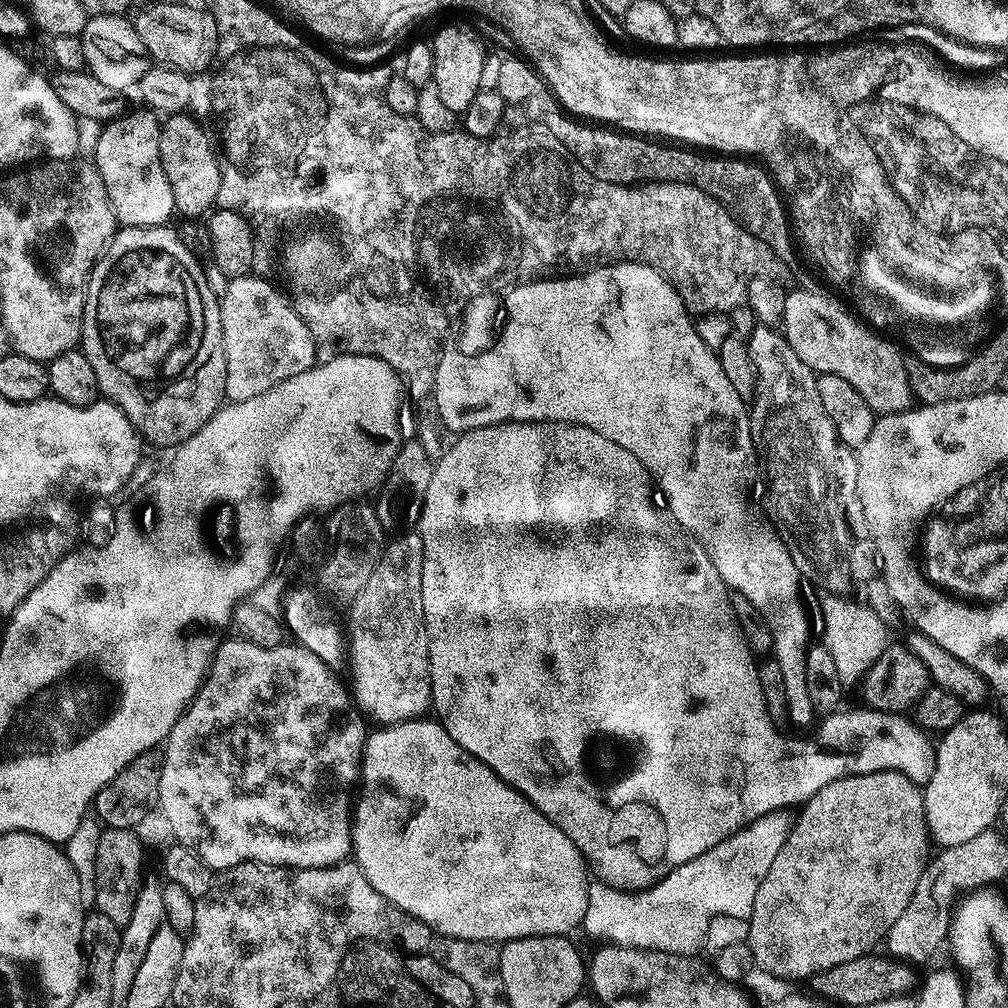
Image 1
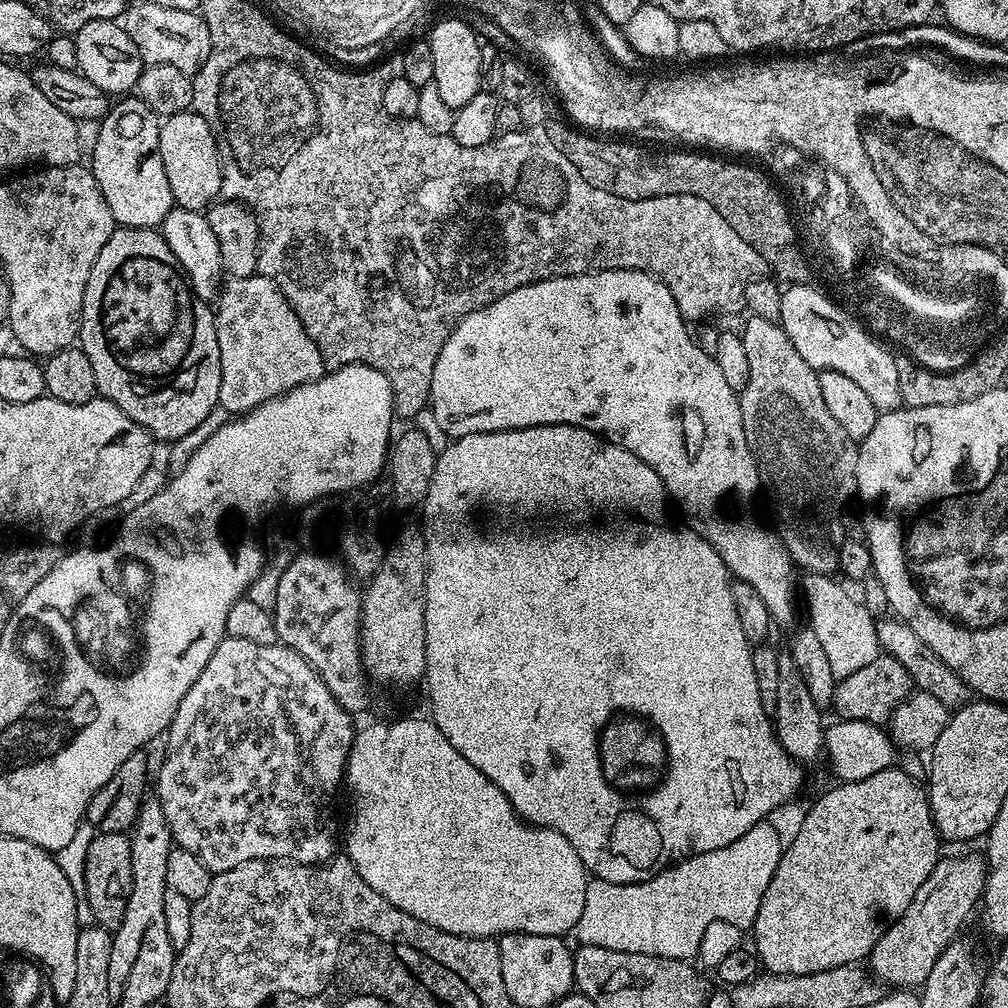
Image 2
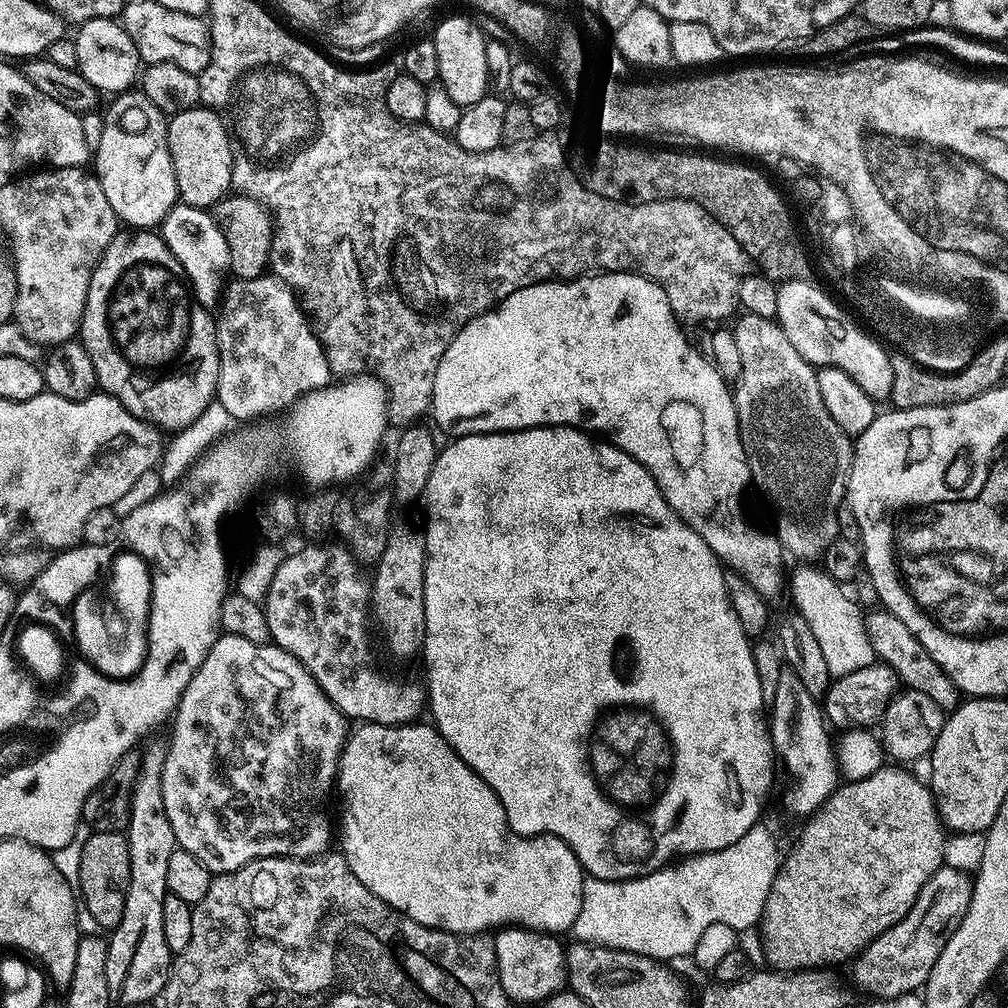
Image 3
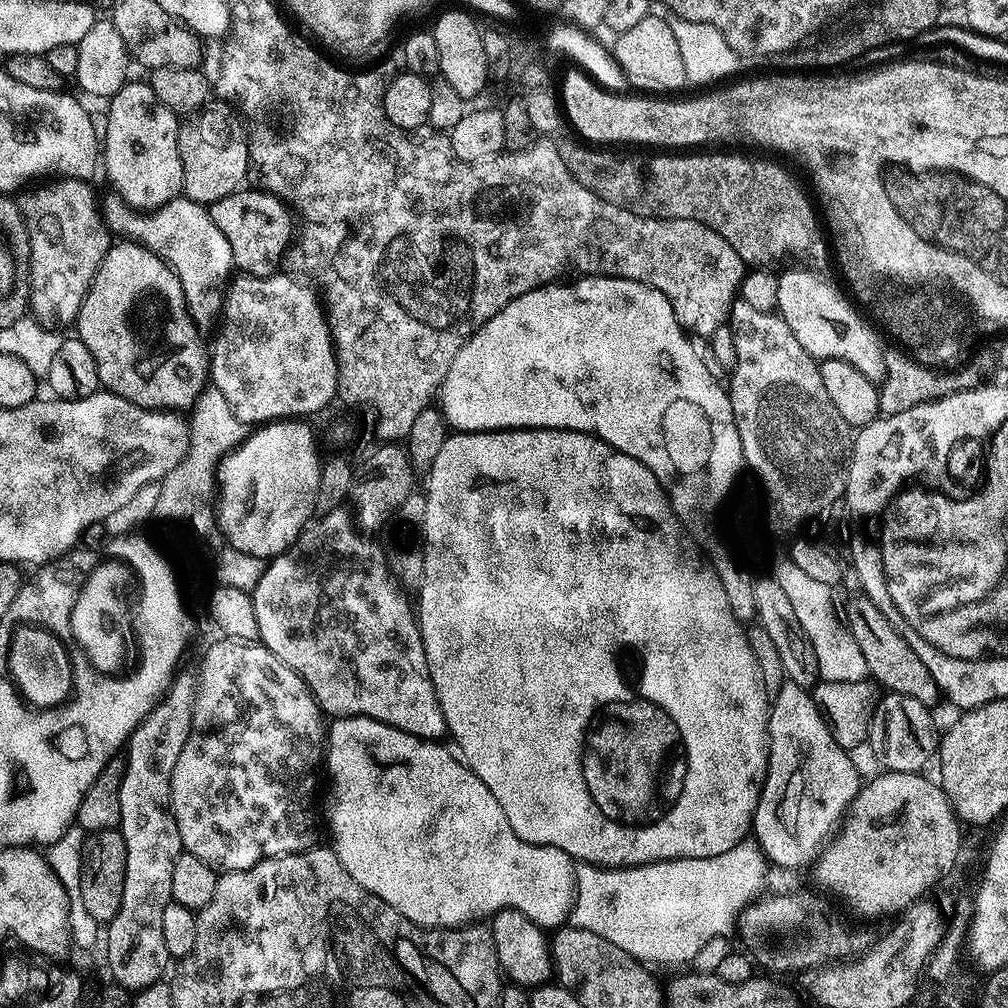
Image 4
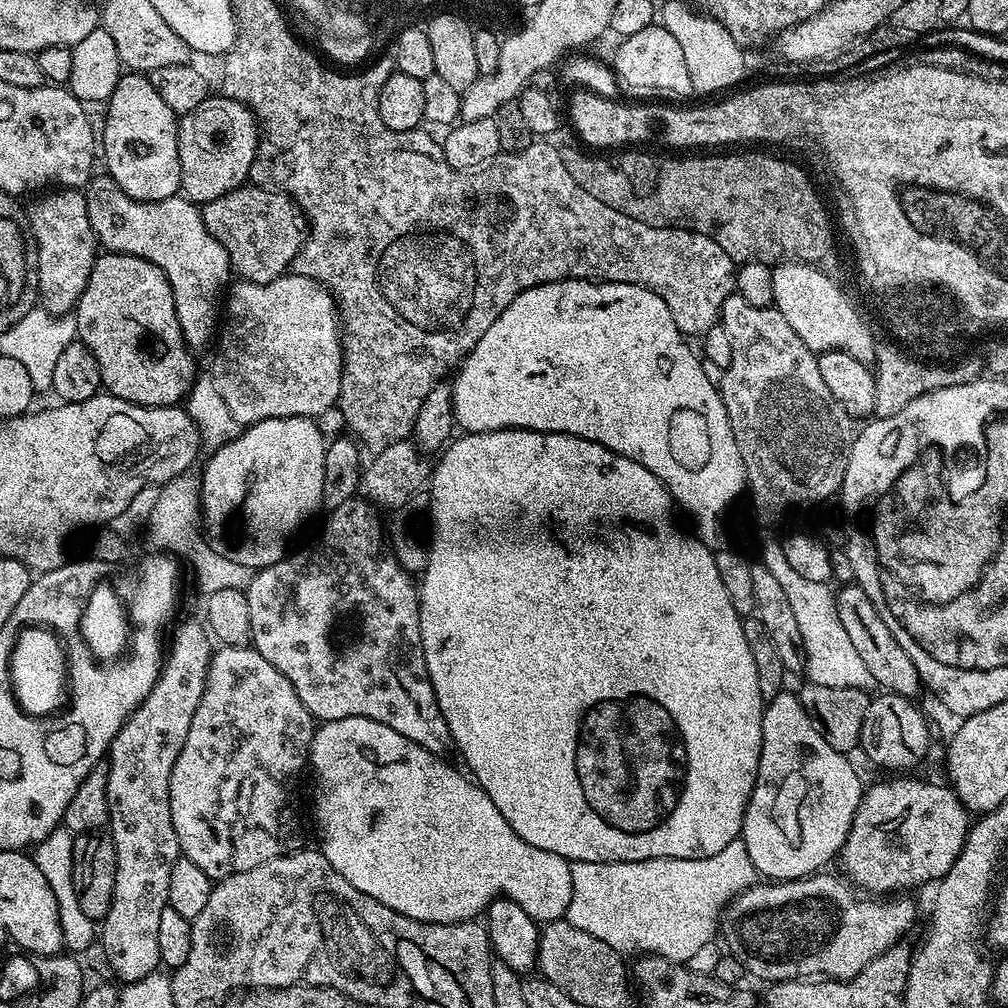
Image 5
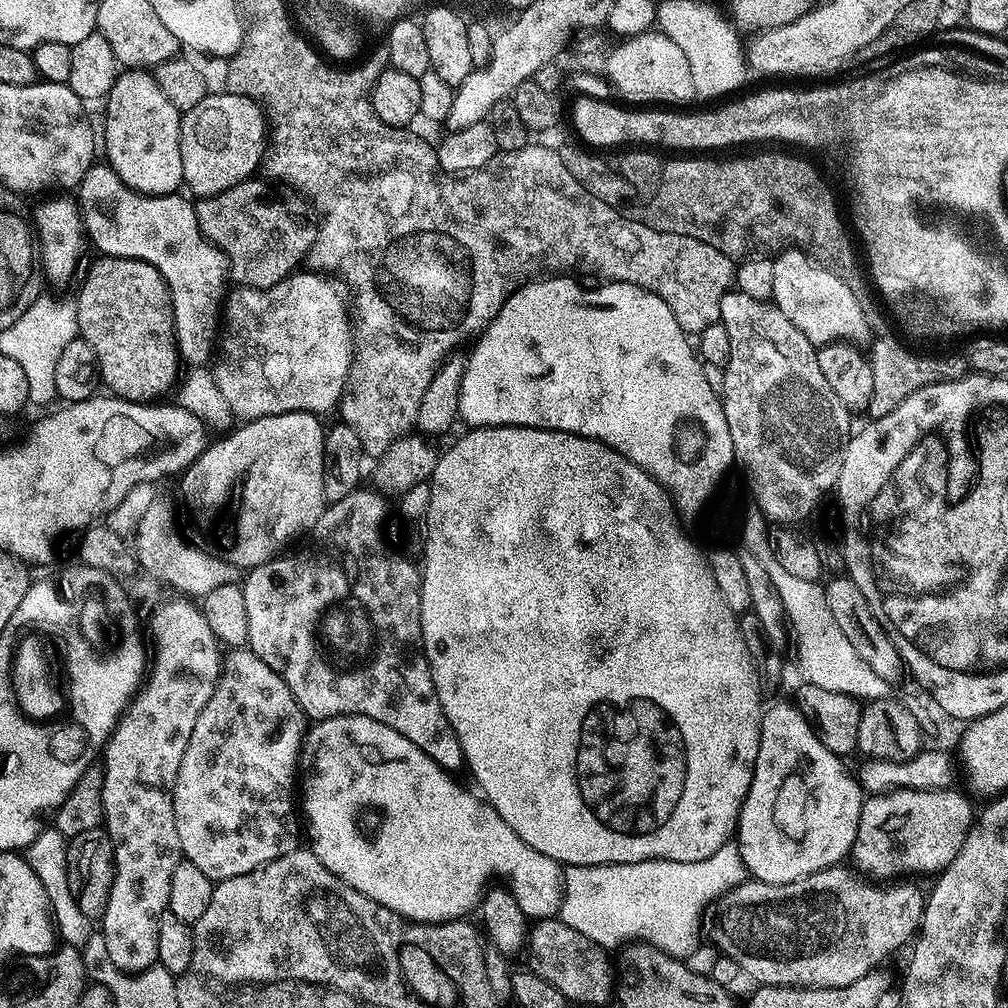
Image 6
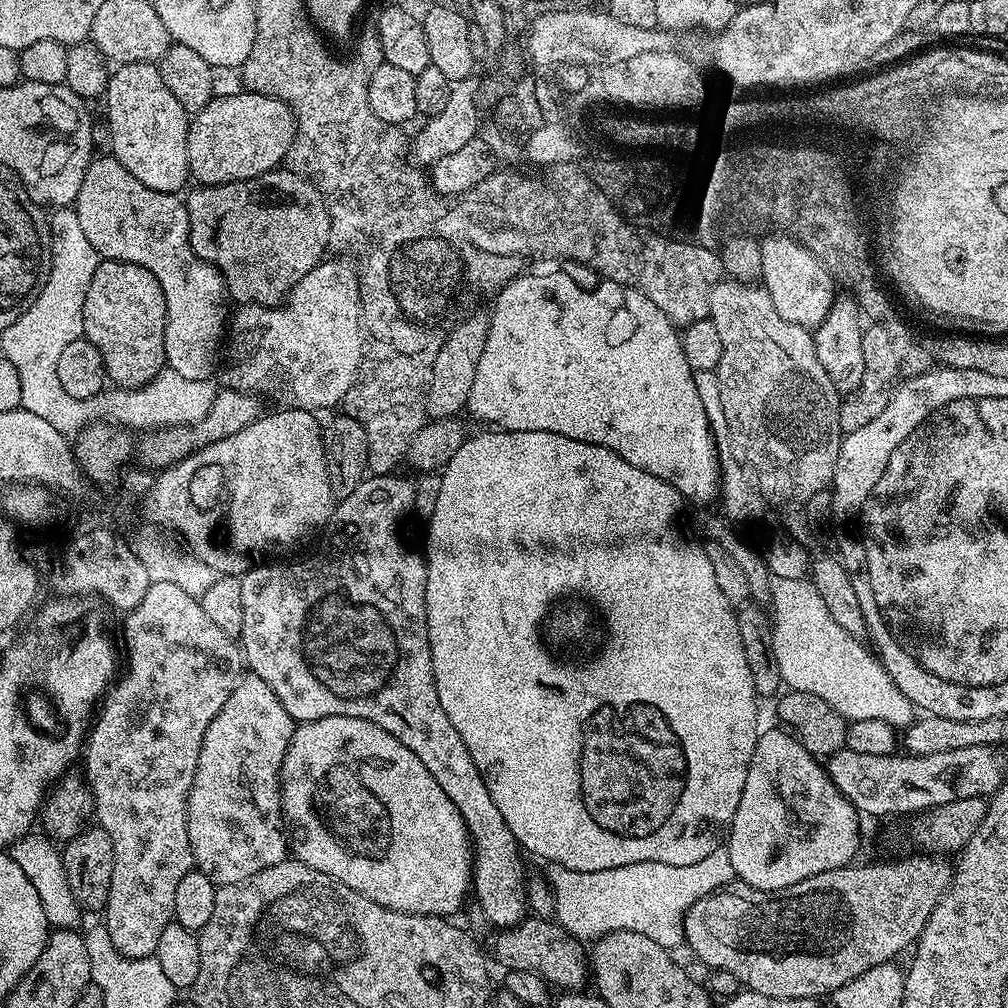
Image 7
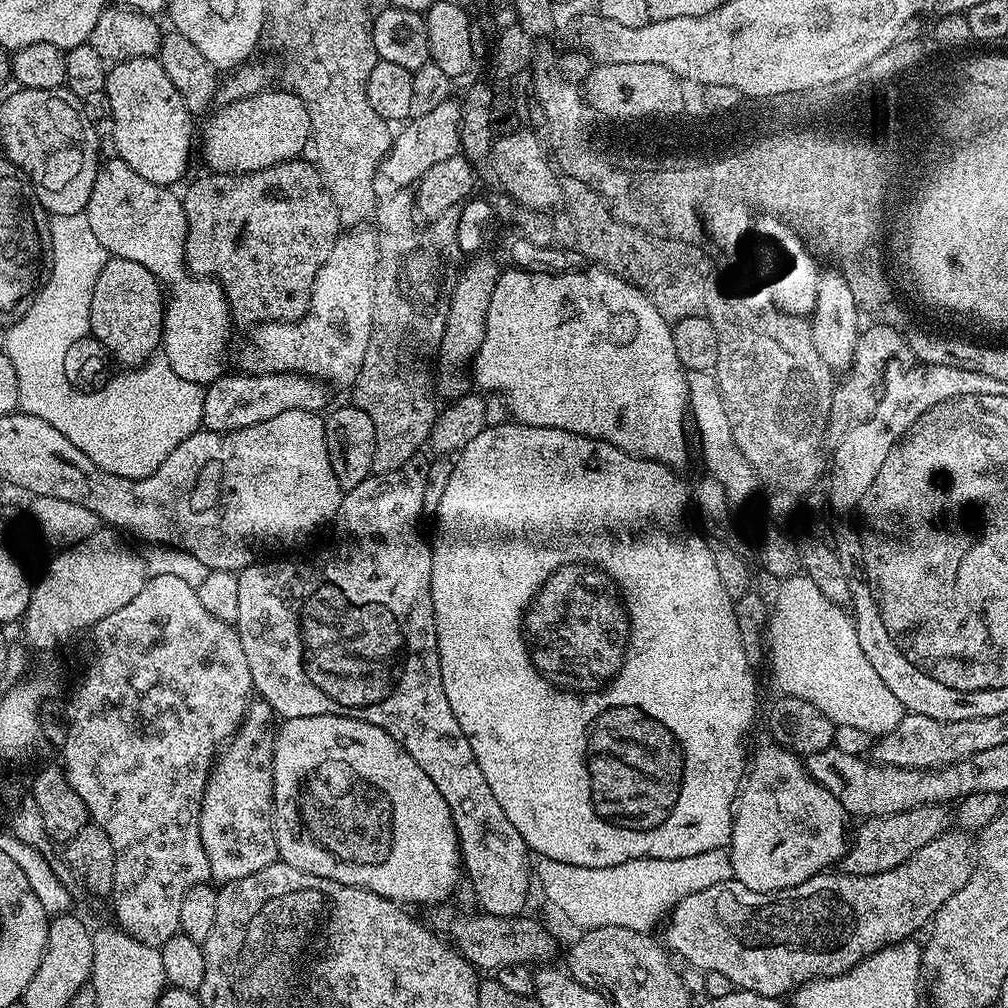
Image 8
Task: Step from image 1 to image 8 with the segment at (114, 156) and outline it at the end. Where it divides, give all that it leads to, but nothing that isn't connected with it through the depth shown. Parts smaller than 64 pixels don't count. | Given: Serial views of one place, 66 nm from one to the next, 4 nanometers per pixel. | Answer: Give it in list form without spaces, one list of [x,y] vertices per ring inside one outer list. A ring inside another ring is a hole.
[[[139,56],[113,63],[108,68],[108,81],[104,84],[103,95],[108,96],[108,108],[112,121],[112,141],[116,146],[115,155],[129,164],[130,169],[146,178],[146,181],[165,186],[176,186],[188,168],[188,155],[192,152],[193,113],[182,103],[182,94],[174,90],[174,82],[166,78],[159,59]]]

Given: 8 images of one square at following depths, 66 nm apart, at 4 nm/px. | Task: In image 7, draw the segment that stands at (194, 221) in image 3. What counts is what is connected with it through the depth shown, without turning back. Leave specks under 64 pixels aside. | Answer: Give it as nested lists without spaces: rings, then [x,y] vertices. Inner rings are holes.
[[[111,154],[95,157],[88,164],[83,175],[82,187],[78,192],[74,209],[80,226],[92,247],[101,259],[130,262],[150,270],[158,279],[166,298],[167,322],[164,331],[164,357],[167,367],[182,378],[202,381],[211,379],[212,372],[217,371],[218,346],[223,343],[228,320],[227,283],[212,264],[199,259],[189,244],[189,214],[187,203],[175,193],[150,190],[143,186]]]

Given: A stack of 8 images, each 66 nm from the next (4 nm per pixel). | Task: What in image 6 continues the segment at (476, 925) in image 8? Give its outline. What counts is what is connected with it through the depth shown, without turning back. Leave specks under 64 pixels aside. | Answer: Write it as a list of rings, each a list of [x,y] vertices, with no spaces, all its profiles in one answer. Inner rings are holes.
[[[549,918],[535,921],[528,933],[527,952],[527,971],[538,974],[538,978],[546,978],[546,982],[562,990],[564,997],[573,1005],[604,1004],[608,999],[613,999],[614,968],[609,953],[600,945],[590,942],[590,938],[578,934],[578,930],[566,926],[564,920]]]

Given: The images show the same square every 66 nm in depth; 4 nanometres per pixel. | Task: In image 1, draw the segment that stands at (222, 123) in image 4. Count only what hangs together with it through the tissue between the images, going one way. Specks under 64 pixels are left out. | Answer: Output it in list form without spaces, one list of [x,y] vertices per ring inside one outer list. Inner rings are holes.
[[[188,114],[167,117],[160,125],[160,161],[166,182],[170,184],[170,190],[174,194],[174,206],[179,215],[203,217],[217,203],[221,193],[222,164],[213,141],[210,136],[208,141],[207,135],[209,133],[202,127],[201,121]]]

